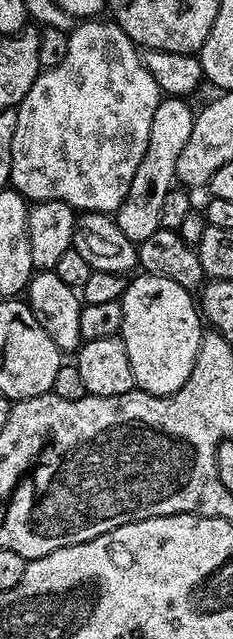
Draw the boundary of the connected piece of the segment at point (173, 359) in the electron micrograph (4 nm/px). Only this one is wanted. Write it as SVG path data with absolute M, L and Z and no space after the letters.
M141 272L139 276L133 276L133 281L127 282L124 295L119 300L122 307L122 327L118 336L126 343L126 355L130 355L130 371L134 371L136 388L155 397L169 397L186 383L186 379L190 379L190 371L194 371L202 336L202 314L193 294L178 287L174 279L146 272Z

